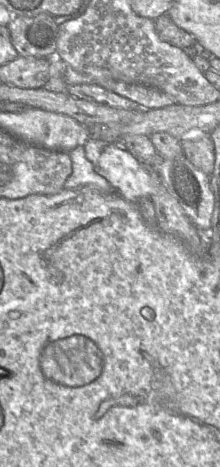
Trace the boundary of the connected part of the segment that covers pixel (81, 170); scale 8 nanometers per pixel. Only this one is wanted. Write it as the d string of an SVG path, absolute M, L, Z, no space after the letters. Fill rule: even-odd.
M77 146L69 155L72 161L72 173L65 181L64 188L92 186L102 193L113 192L114 189L110 183L94 170L92 163L85 155L83 146Z

